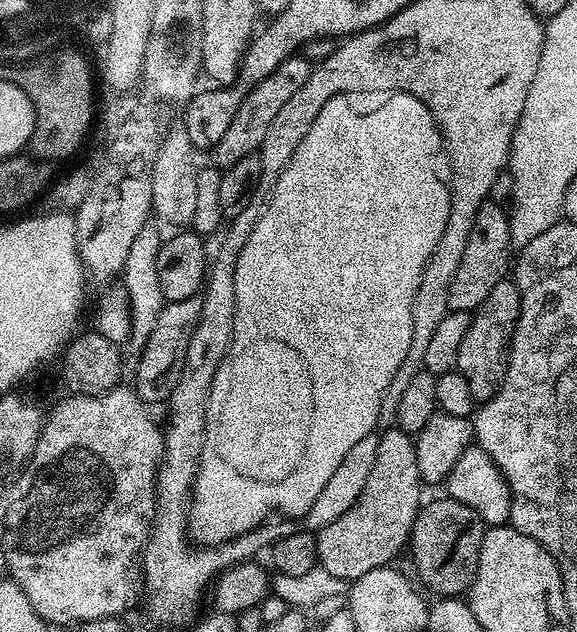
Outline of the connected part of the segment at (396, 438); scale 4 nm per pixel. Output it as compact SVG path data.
M389 427L381 433L379 447L375 451L375 463L371 463L371 475L367 483L363 483L363 491L359 491L359 499L351 503L350 509L335 519L335 523L327 523L316 530L317 560L331 575L339 575L346 583L357 581L375 568L388 566L400 549L406 548L409 533L423 504L421 489L423 482L419 475L419 459L415 459L416 440L410 434L396 427Z

